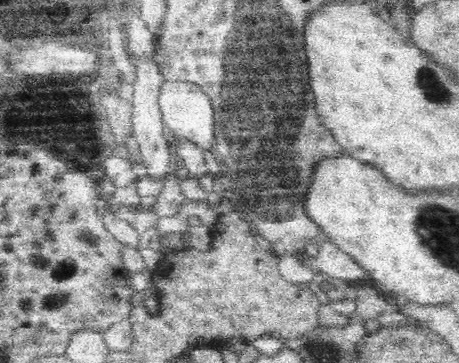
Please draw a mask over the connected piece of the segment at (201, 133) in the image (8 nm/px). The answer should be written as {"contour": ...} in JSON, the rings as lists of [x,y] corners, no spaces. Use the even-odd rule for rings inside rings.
{"contour":[[[163,79],[157,100],[164,128],[203,150],[210,150],[214,144],[214,110],[212,100],[199,85],[181,79]]]}

